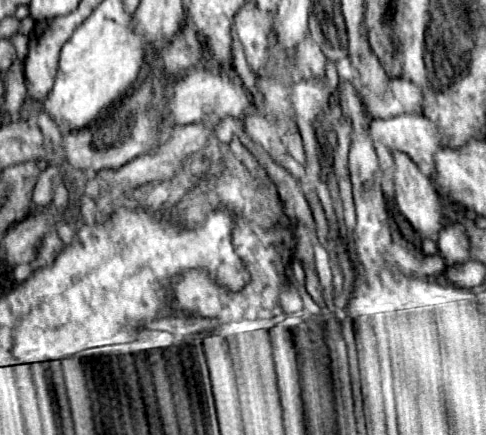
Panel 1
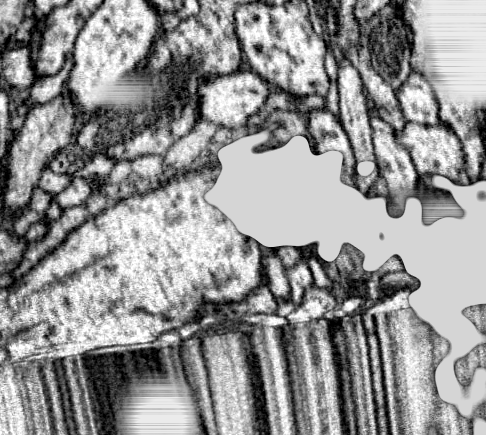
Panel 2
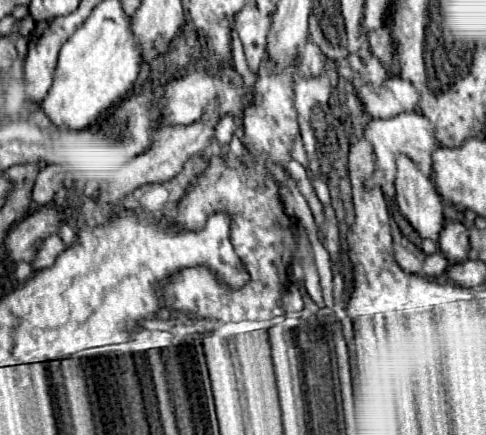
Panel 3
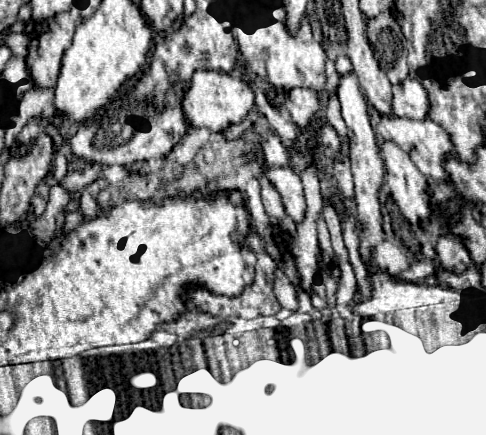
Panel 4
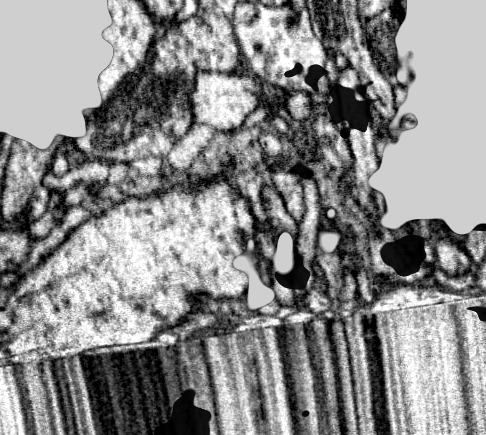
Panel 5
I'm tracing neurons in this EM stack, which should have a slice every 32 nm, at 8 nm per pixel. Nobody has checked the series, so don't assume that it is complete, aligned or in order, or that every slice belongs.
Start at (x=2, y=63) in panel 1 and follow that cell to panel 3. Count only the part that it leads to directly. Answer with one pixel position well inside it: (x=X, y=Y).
(x=3, y=55)

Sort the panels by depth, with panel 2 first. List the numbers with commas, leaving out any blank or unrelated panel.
2, 5, 4, 1, 3

